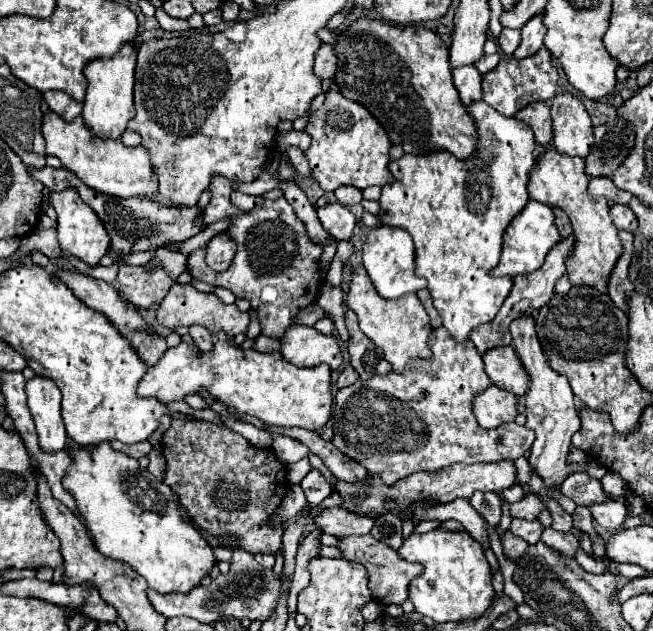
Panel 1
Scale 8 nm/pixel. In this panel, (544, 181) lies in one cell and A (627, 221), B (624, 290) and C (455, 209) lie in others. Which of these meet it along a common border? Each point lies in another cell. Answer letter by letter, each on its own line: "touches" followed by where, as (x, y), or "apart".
A: touches (612, 221)
B: touches (616, 261)
C: touches (529, 178)

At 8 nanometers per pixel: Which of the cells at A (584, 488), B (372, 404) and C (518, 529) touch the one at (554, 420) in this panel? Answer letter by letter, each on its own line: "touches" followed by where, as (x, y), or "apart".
A: touches (570, 475)
B: touches (533, 433)
C: apart

